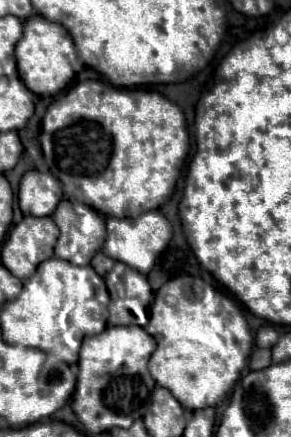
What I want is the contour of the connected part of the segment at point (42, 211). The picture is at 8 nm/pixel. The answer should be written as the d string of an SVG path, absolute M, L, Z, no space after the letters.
M28 170L20 180L20 210L30 216L52 216L62 198L60 182L50 172Z

